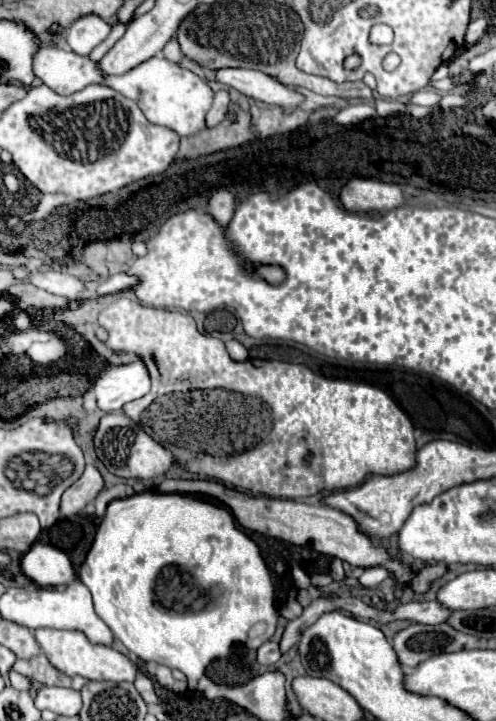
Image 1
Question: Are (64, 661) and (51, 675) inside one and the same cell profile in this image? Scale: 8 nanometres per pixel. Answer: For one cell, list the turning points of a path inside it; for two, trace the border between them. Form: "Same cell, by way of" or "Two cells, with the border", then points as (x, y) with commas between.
Two cells, with the border (43, 653), (47, 656), (47, 659), (61, 673), (65, 673), (65, 675), (70, 676), (81, 676), (85, 679), (88, 679), (88, 682)

